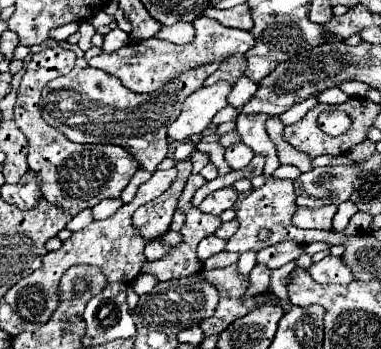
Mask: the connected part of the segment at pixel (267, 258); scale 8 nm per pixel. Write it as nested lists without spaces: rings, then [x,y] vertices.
[[[279,242],[269,248],[263,248],[257,252],[257,264],[263,264],[267,268],[281,268],[287,262],[297,260],[303,254],[303,246],[297,242]]]

